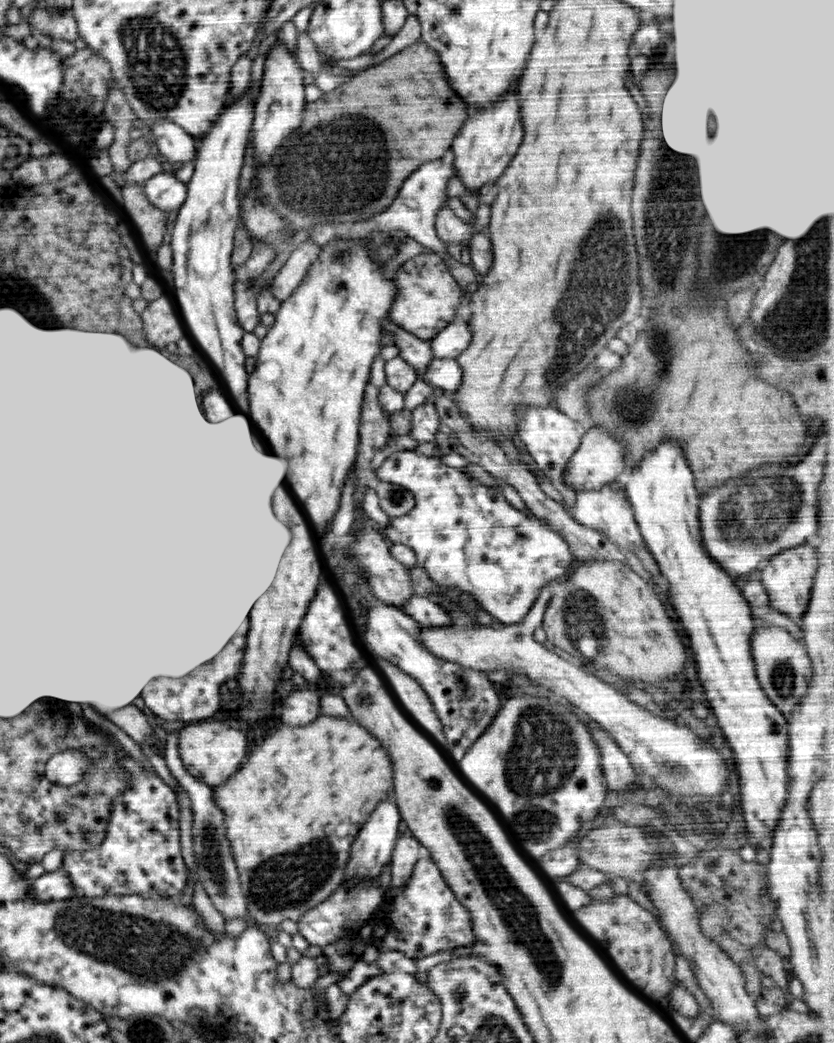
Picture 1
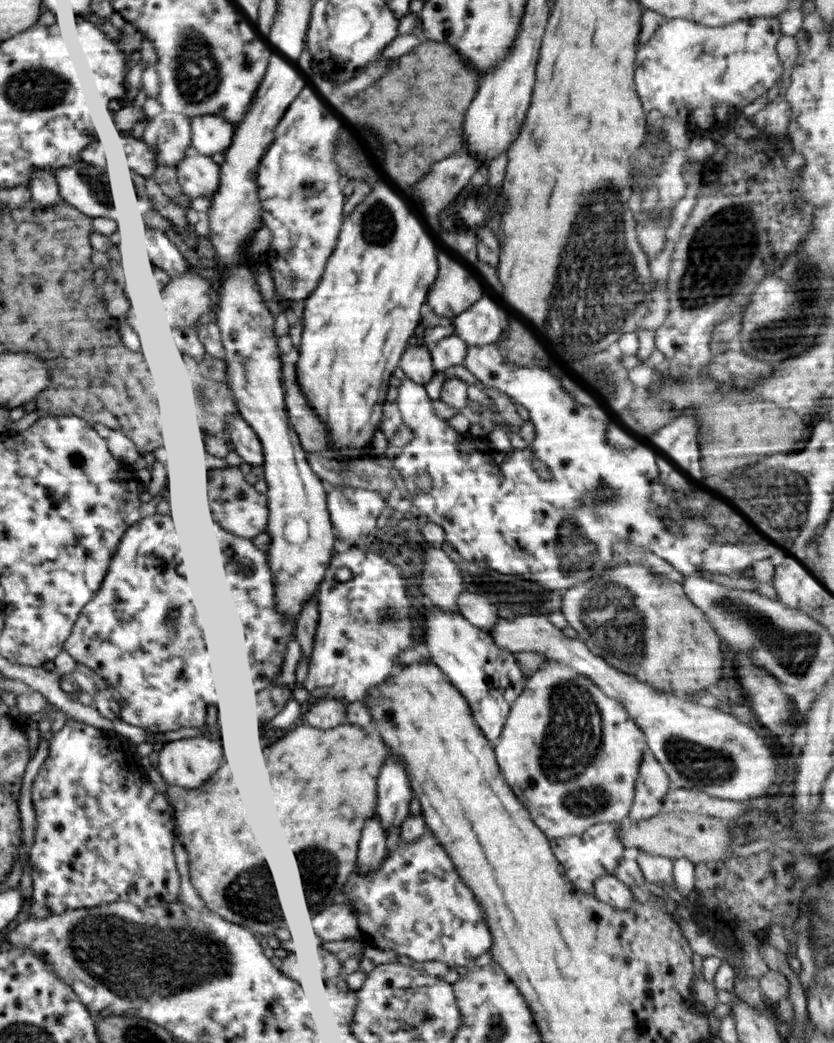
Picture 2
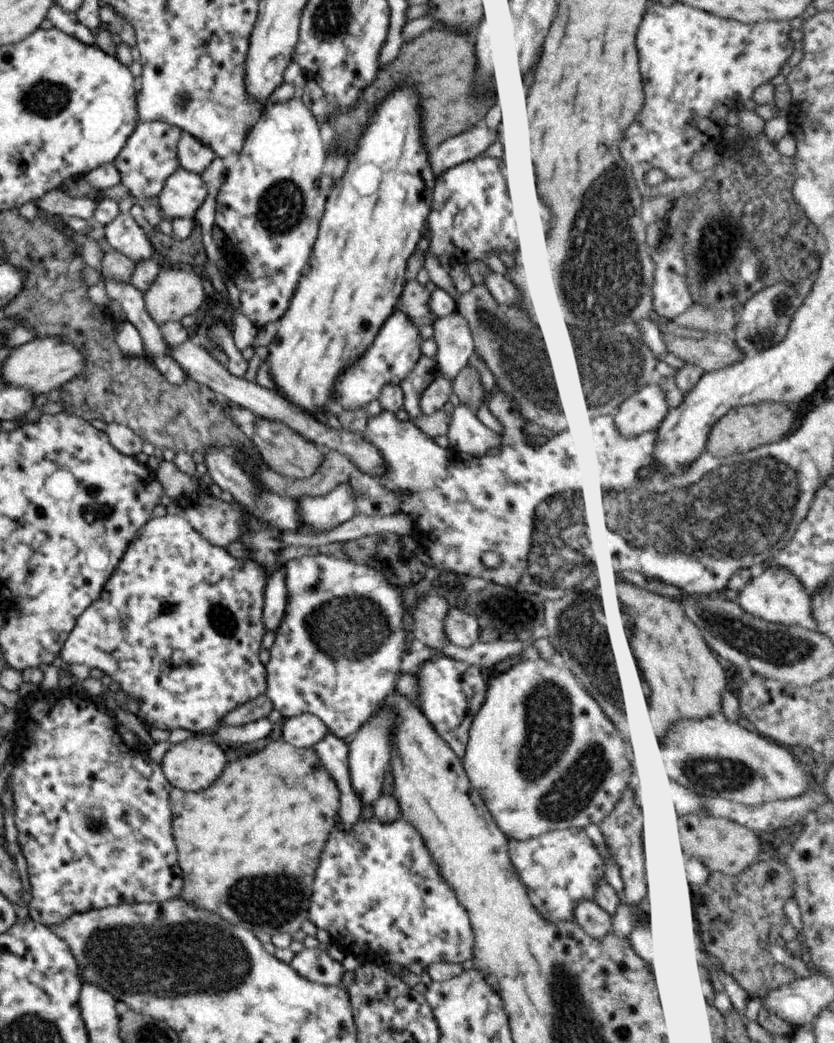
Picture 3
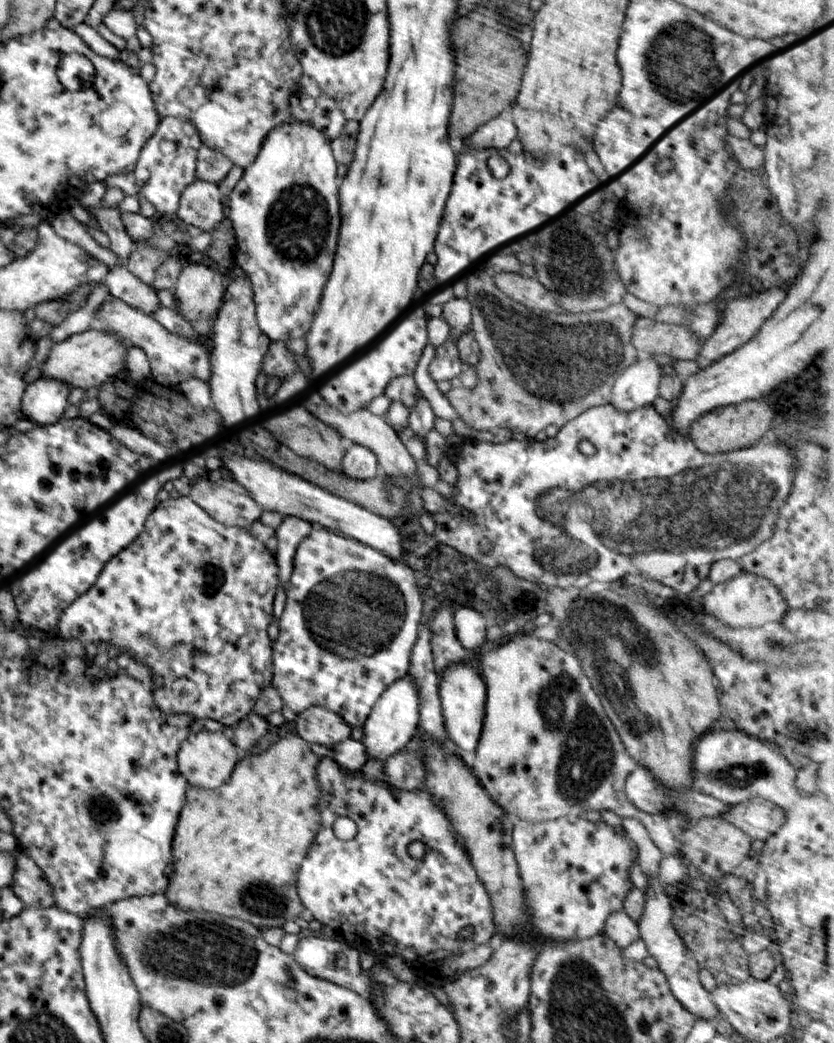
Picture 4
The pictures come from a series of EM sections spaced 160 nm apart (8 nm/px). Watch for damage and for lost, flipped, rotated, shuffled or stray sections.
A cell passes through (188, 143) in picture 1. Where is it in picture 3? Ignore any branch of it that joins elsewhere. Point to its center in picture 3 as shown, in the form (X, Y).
(194, 156)

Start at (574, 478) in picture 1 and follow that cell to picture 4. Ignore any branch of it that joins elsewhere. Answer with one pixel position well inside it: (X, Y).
(638, 387)

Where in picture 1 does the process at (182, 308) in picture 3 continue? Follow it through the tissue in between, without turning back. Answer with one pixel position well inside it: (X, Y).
(165, 321)

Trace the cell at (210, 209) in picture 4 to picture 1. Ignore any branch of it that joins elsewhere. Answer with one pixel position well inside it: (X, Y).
(166, 192)

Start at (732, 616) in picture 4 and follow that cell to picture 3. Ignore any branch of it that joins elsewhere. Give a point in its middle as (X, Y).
(777, 597)

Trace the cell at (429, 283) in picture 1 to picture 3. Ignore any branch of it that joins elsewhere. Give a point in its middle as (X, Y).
(415, 299)

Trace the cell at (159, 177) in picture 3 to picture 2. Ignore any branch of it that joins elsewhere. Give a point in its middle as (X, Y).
(168, 133)

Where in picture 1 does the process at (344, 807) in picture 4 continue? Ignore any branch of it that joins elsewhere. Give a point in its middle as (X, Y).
(423, 920)

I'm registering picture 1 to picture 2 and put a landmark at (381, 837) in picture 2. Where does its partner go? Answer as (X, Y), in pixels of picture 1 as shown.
(372, 838)

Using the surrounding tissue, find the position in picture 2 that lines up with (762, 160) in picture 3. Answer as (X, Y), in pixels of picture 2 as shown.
(751, 169)

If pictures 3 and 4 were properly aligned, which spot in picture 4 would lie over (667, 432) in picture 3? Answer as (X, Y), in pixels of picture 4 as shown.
(655, 428)

